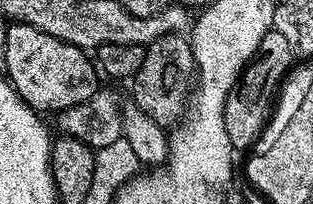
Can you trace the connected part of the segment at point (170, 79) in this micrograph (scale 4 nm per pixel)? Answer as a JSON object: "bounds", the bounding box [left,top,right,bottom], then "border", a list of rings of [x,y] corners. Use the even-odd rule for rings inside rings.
{"bounds":[132,36,194,126],"border":[[[161,36],[151,42],[144,51],[144,62],[132,78],[134,84],[134,103],[148,118],[161,126],[174,126],[179,123],[188,100],[186,75],[194,68],[194,56],[190,53],[189,43],[178,36]],[[183,103],[183,104],[182,104]]]}

